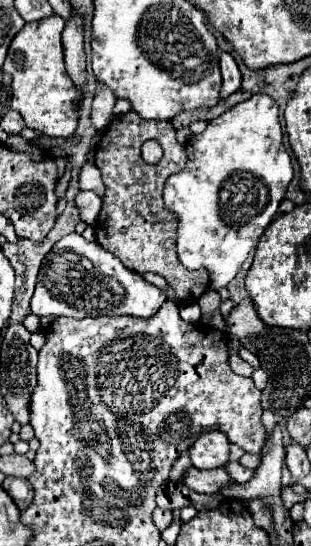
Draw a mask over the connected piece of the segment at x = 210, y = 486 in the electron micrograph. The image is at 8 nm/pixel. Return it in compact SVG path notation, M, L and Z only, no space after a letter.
M191 467L185 475L183 475L183 483L193 489L195 493L207 493L213 495L217 493L221 487L225 487L227 483L231 483L231 477L227 475L227 471L223 467L219 469L211 469L211 471L199 471L195 467Z

